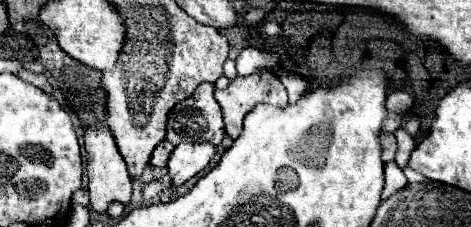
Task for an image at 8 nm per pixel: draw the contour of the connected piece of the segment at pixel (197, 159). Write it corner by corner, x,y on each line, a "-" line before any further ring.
203,142
201,144
179,144
171,152
169,164
167,164
171,186
181,186
191,176
205,170
213,154
215,154
213,144
203,144

